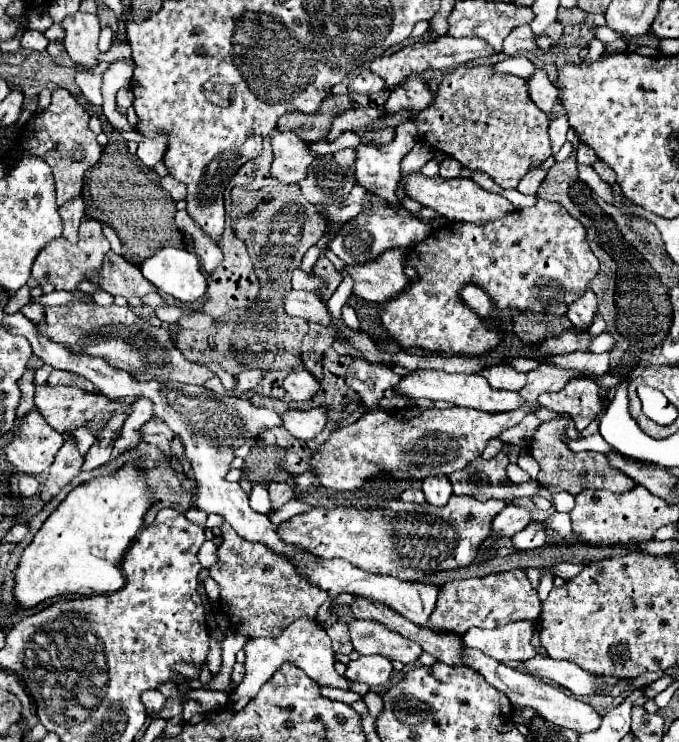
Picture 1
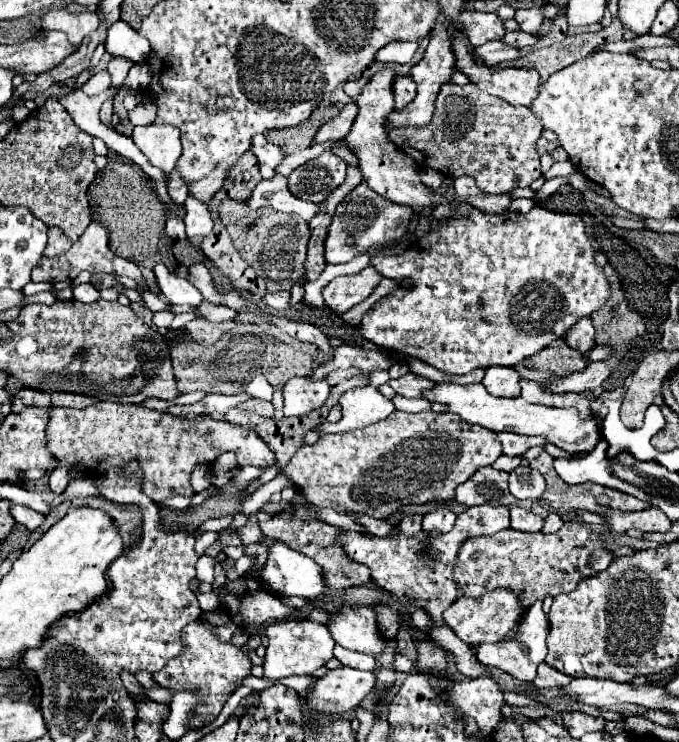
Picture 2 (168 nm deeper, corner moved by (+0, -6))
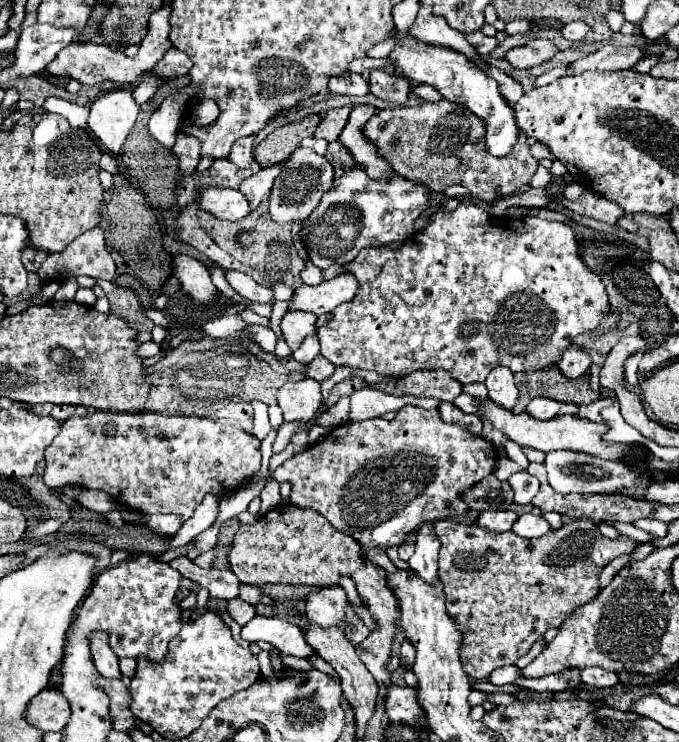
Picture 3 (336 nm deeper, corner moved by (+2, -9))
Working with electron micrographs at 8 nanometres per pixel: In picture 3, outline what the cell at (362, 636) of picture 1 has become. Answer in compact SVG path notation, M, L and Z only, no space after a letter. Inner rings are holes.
M325 587L307 597L307 617L323 629L343 627L343 611L347 609L347 595L341 587Z

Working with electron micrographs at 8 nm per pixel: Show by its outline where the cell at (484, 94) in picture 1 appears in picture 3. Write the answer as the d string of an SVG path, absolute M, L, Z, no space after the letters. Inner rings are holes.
M447 99L437 103L425 101L417 107L383 109L365 125L365 135L379 147L401 177L423 183L433 191L463 185L477 199L493 201L527 185L539 161L531 155L523 131L519 131L519 143L515 143L511 155L503 159L487 155L487 151L483 151L483 131L487 131L487 123L471 115L463 103L447 103Z

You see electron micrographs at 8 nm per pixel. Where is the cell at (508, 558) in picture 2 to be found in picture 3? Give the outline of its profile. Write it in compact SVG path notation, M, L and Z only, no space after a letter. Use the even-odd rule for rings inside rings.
M453 519L435 521L435 533L441 539L439 579L443 581L447 597L447 613L457 619L459 631L463 633L463 671L477 681L485 681L489 673L501 665L517 663L549 627L559 627L577 605L593 599L599 593L599 573L603 567L619 555L633 551L637 545L629 537L603 537L597 525L587 519L565 523L561 529L549 531L537 539L525 539L513 531L491 533L477 525L463 525Z

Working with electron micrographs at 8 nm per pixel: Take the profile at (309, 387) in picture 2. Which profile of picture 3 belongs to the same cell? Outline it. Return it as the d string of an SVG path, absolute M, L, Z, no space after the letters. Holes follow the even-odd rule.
M315 379L287 381L277 391L277 403L283 409L285 421L309 421L323 403L321 383Z

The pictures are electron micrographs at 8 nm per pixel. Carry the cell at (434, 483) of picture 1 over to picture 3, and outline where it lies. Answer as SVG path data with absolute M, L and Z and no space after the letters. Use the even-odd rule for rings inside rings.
M423 523L417 531L415 553L409 559L409 567L415 569L421 579L433 583L437 579L437 555L439 555L439 537L435 535L433 523Z

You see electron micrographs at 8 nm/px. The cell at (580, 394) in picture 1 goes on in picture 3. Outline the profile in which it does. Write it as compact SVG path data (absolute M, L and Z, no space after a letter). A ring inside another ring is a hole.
M535 397L527 405L527 413L531 413L537 419L553 419L557 415L573 415L579 411L579 405L575 403L555 403L547 397Z

